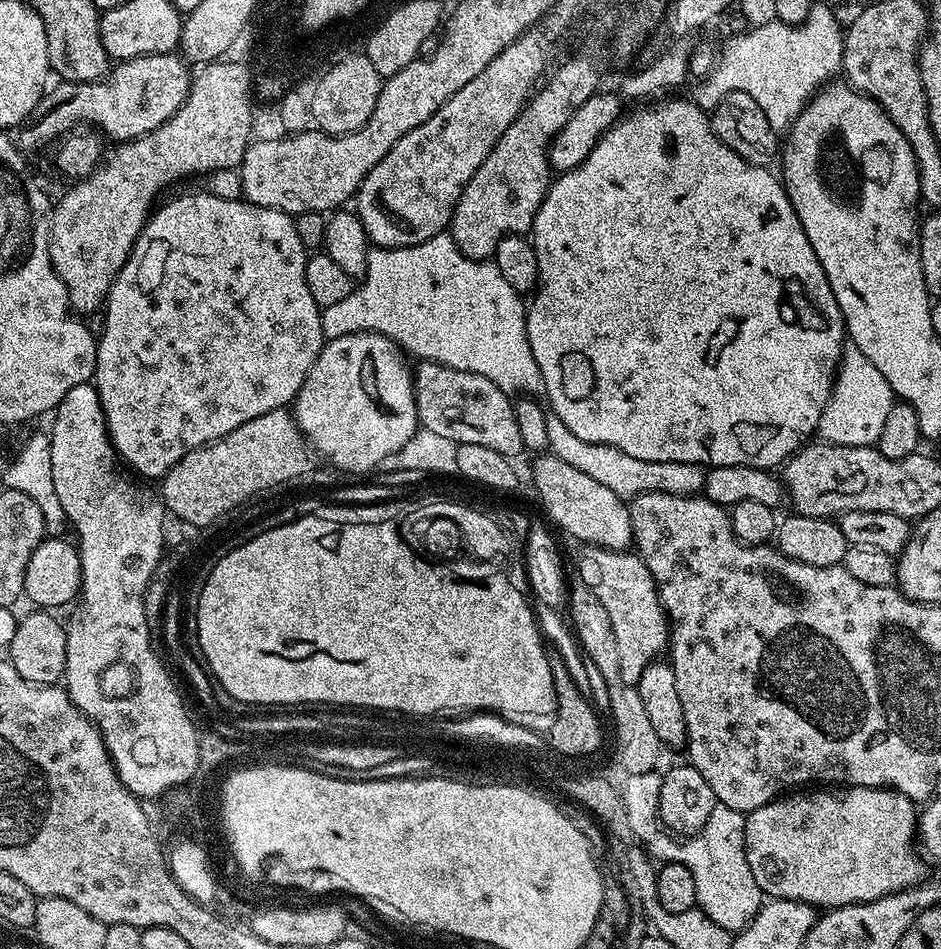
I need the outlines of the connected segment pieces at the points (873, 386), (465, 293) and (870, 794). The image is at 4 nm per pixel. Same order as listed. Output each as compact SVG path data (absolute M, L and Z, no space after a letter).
M848 346L840 357L840 367L836 370L836 381L832 383L832 396L828 400L826 410L820 419L818 436L825 444L845 444L846 446L872 446L879 441L882 426L886 422L886 414L890 414L894 397L890 390L890 382L882 378L880 371L872 365L870 358L862 354L862 350Z
M441 234L405 248L373 247L360 285L353 287L342 302L334 302L321 311L325 341L355 332L377 332L400 345L405 353L413 352L420 360L432 360L454 370L482 374L507 394L536 394L534 392L543 389L544 379L530 350L526 304L520 301L523 300L521 293L506 282L491 259L472 260L464 256L451 235Z
M824 786L816 790L796 790L791 794L781 795L770 801L766 806L747 813L744 822L744 849L746 862L750 862L750 874L754 874L754 882L758 882L765 897L777 900L797 900L803 904L810 904L817 910L831 910L841 908L847 904L865 904L907 888L915 884L923 884L924 864L920 861L921 853L918 851L918 808L909 796L895 792L893 788L854 788L851 786Z

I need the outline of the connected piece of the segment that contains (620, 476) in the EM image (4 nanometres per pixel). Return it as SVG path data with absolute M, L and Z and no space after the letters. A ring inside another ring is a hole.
M548 414L545 418L546 430L549 431L549 444L551 455L562 458L569 466L582 470L590 478L594 478L609 490L614 490L625 502L631 502L636 496L661 492L662 494L674 494L675 496L695 496L704 491L703 464L691 464L690 462L646 462L646 458L634 458L630 454L622 454L614 446L586 442L578 438L578 434L572 433L557 416Z

